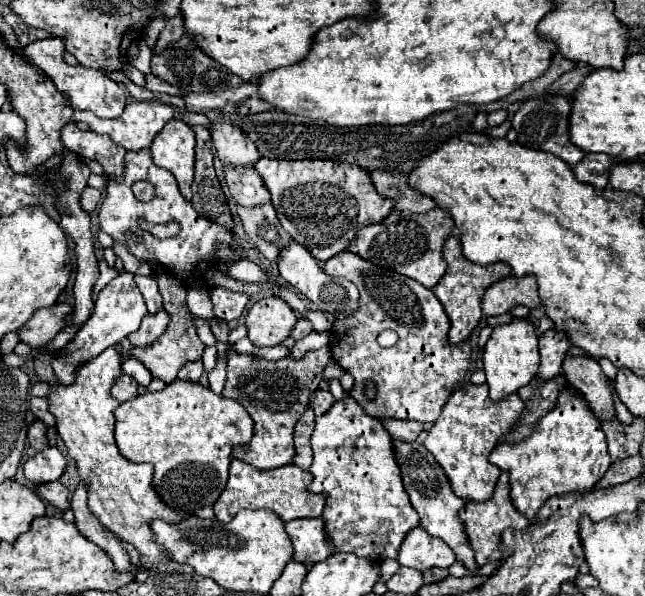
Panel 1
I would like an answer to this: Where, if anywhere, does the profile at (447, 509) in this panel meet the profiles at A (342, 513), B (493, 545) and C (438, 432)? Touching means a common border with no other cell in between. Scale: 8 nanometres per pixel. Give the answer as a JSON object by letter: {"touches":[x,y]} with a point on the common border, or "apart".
{"A":{"touches":[403,485]},"B":{"touches":[467,535]},"C":{"touches":[444,473]}}

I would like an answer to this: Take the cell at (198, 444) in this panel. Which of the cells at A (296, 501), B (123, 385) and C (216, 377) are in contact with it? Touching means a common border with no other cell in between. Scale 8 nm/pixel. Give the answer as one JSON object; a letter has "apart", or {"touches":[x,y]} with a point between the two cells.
{"A":{"touches":[225,483]},"B":{"touches":[129,399]},"C":{"touches":[213,390]}}

